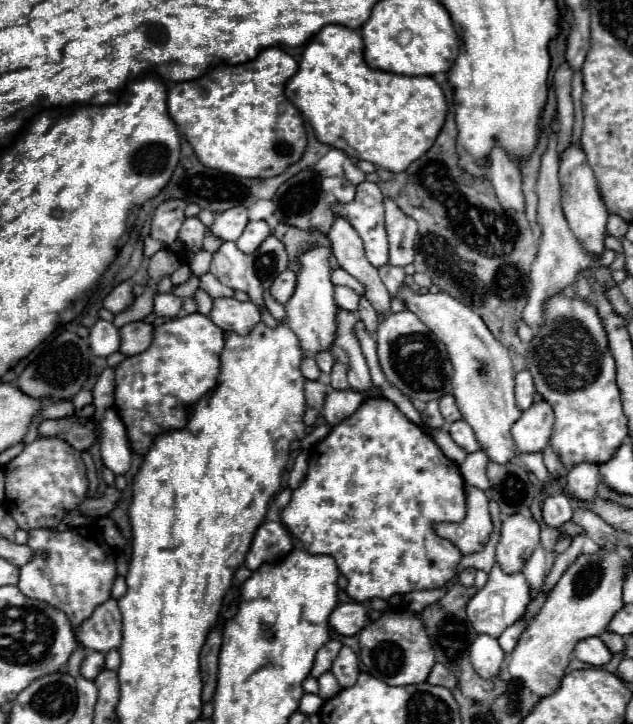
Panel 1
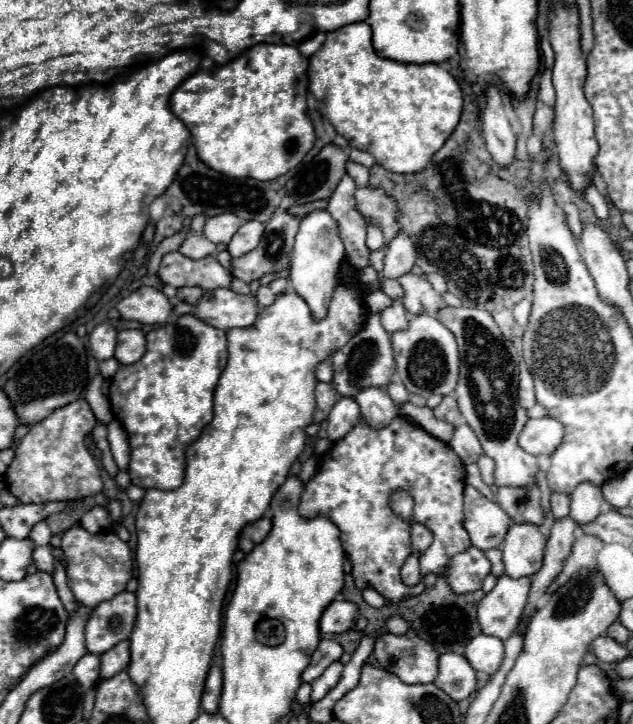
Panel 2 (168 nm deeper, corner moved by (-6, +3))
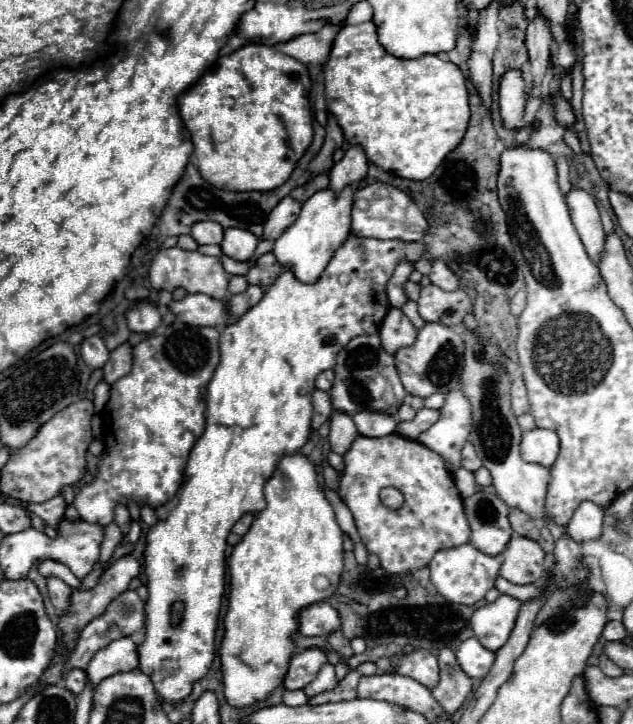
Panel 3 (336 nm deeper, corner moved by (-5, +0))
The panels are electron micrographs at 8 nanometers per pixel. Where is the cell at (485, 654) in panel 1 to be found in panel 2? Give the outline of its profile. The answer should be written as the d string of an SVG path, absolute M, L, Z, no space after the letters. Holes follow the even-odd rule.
M480 633L466 645L464 657L468 659L468 663L476 671L482 671L486 675L494 675L502 663L504 645L498 637L490 637L490 635Z

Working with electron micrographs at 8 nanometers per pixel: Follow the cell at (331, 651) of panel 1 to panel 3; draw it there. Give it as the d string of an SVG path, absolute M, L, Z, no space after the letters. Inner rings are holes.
M305 648L299 654L295 654L291 658L289 664L289 672L285 676L283 686L287 690L299 690L305 688L311 680L315 680L315 676L319 674L319 670L327 664L327 656L321 648Z

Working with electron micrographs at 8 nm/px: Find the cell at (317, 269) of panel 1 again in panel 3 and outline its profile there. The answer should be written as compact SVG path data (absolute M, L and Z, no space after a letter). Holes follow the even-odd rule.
M347 186L339 196L335 196L331 190L321 190L313 194L307 202L303 202L297 222L287 228L287 232L283 232L283 236L275 242L275 258L279 260L279 264L283 264L283 268L291 270L299 282L315 284L331 262L337 248L341 248L343 242L349 238L353 192L355 188Z

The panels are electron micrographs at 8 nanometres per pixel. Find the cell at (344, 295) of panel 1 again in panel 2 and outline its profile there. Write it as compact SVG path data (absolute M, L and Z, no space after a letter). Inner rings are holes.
M377 289L370 294L370 301L365 301L365 303L370 313L380 313L390 306L393 300L380 289Z

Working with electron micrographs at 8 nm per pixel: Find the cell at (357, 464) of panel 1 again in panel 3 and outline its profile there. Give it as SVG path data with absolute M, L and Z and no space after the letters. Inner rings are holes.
M395 432L383 438L359 434L343 458L345 468L337 492L353 512L359 536L369 554L379 556L385 572L405 578L429 566L435 552L469 542L469 522L463 512L461 496L445 460L437 452ZM385 486L403 492L405 504L399 512L391 512L381 504L379 492Z

